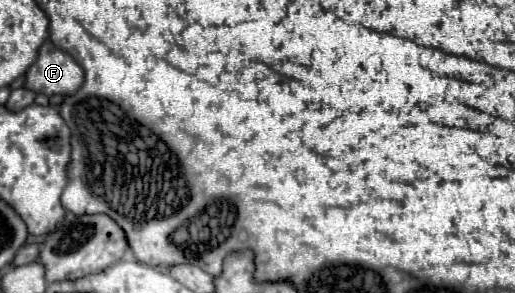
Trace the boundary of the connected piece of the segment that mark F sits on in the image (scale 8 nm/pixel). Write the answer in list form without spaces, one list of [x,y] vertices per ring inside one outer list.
[[[51,40],[41,44],[37,60],[25,74],[25,88],[47,96],[71,94],[81,86],[81,82],[81,66],[67,52],[55,48]]]

